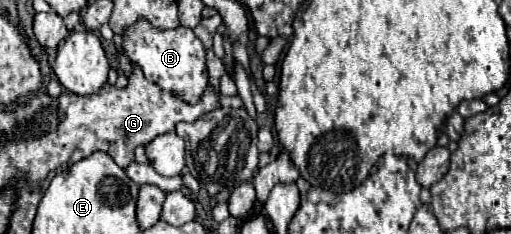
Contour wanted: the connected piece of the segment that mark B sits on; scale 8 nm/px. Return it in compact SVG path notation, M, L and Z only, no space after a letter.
M138 21L124 33L126 55L132 63L140 65L144 77L158 85L162 91L172 93L180 101L196 105L202 99L202 93L208 87L208 67L206 67L206 49L202 41L192 33L192 29L176 27L168 31L154 29L148 21Z

